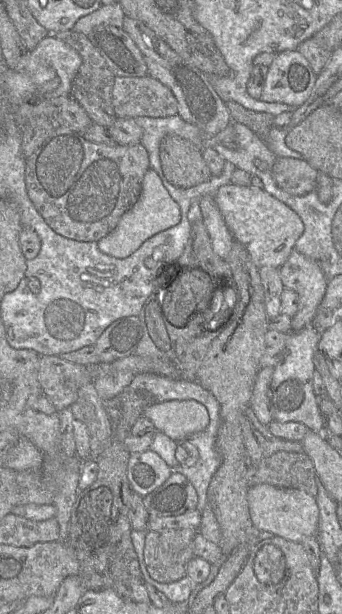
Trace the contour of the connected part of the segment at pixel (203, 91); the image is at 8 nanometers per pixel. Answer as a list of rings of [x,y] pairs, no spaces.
[[[124,16],[122,29],[140,50],[147,64],[148,76],[160,81],[174,94],[178,102],[177,115],[208,137],[218,134],[232,122],[226,103],[215,91],[208,75],[184,60],[143,22]]]

